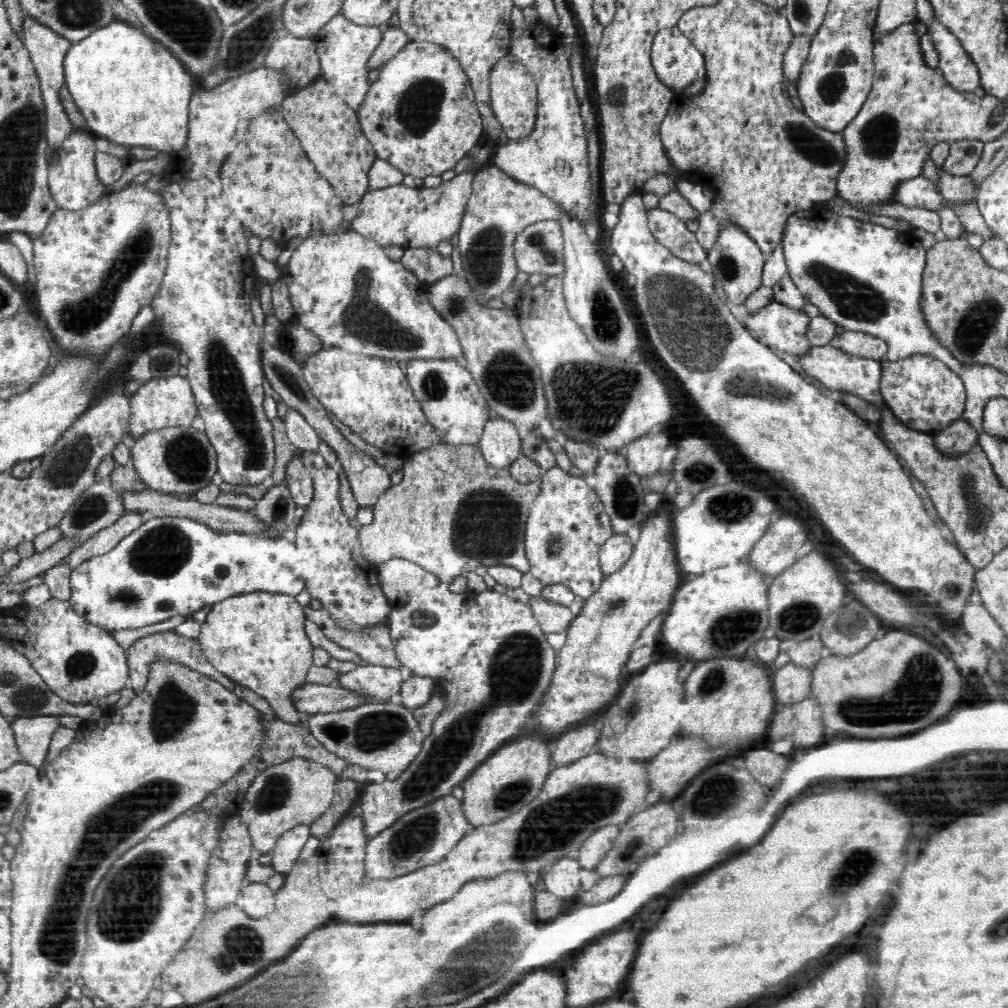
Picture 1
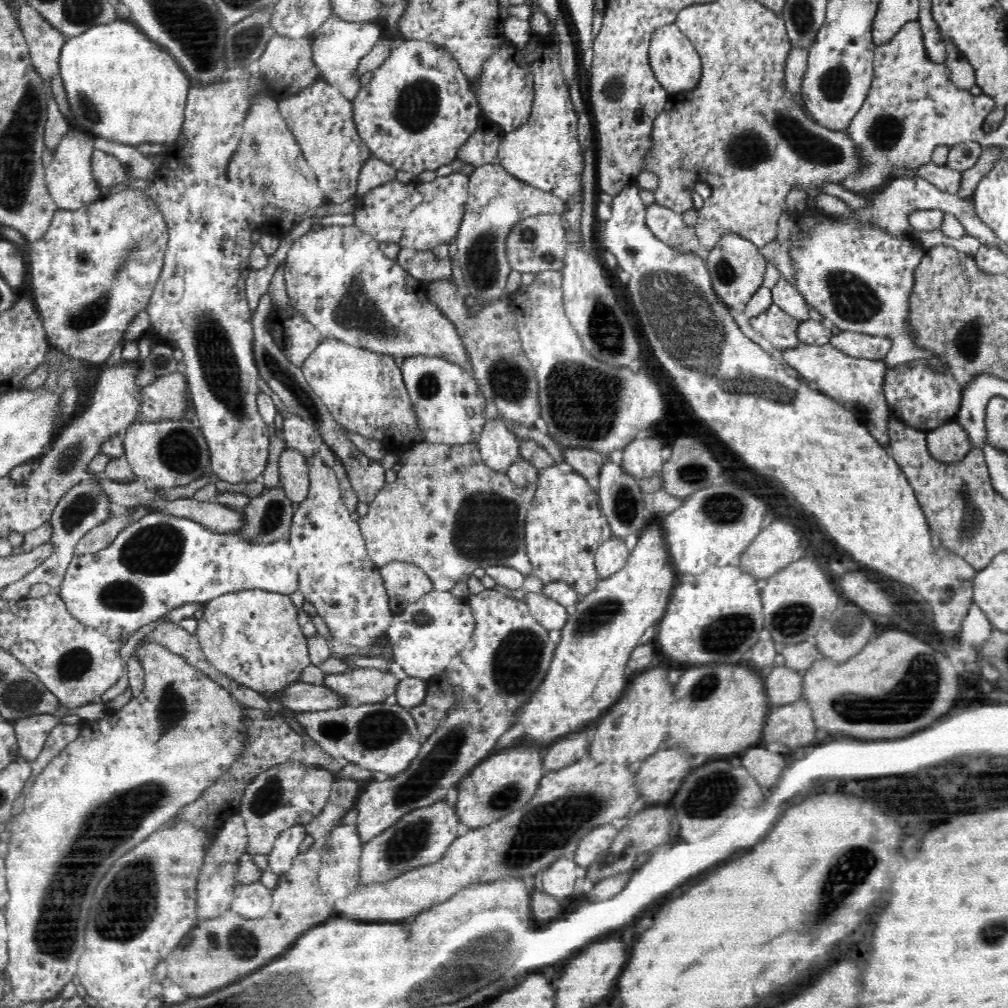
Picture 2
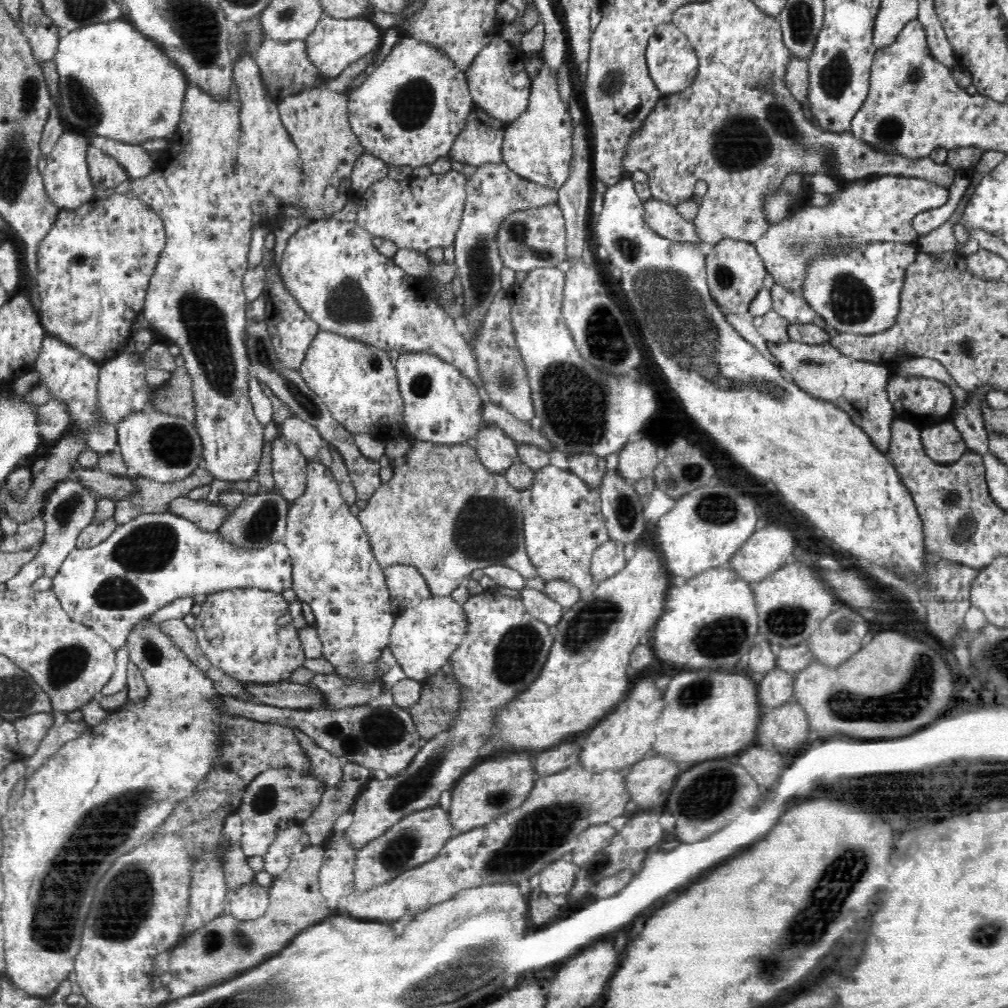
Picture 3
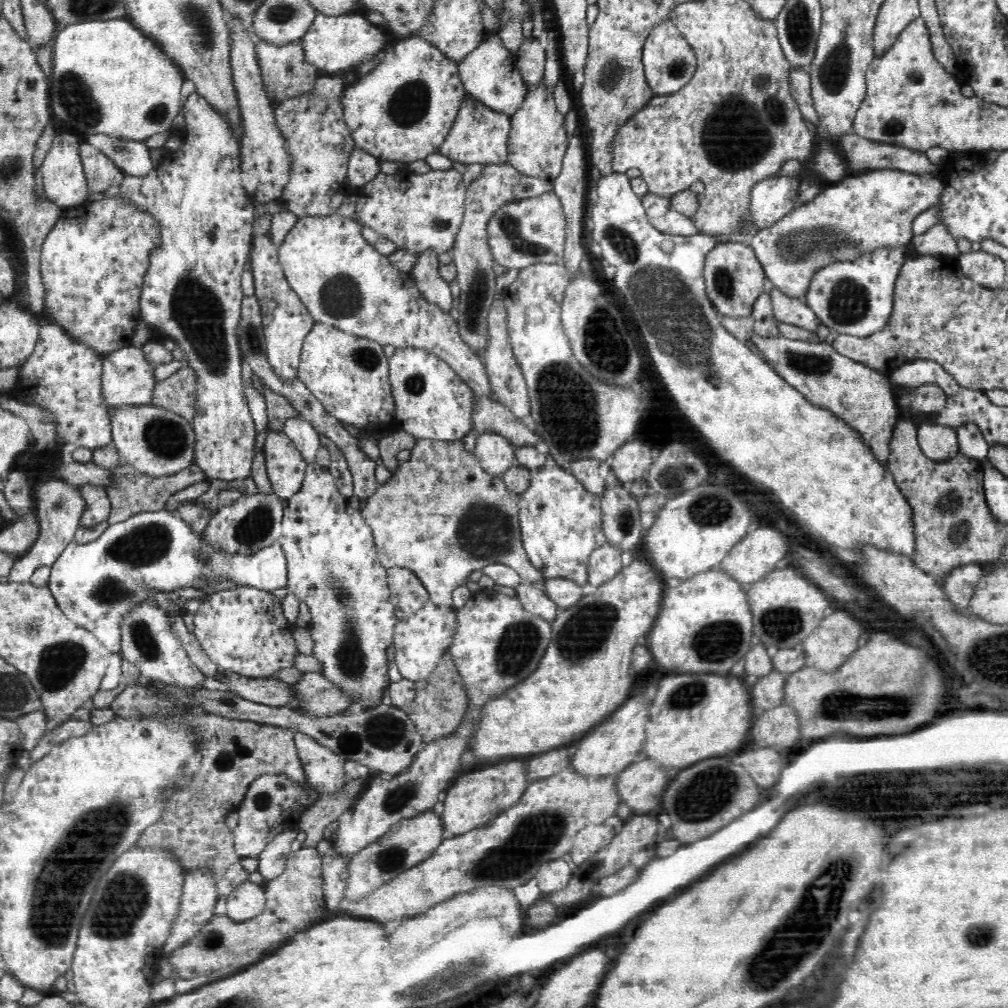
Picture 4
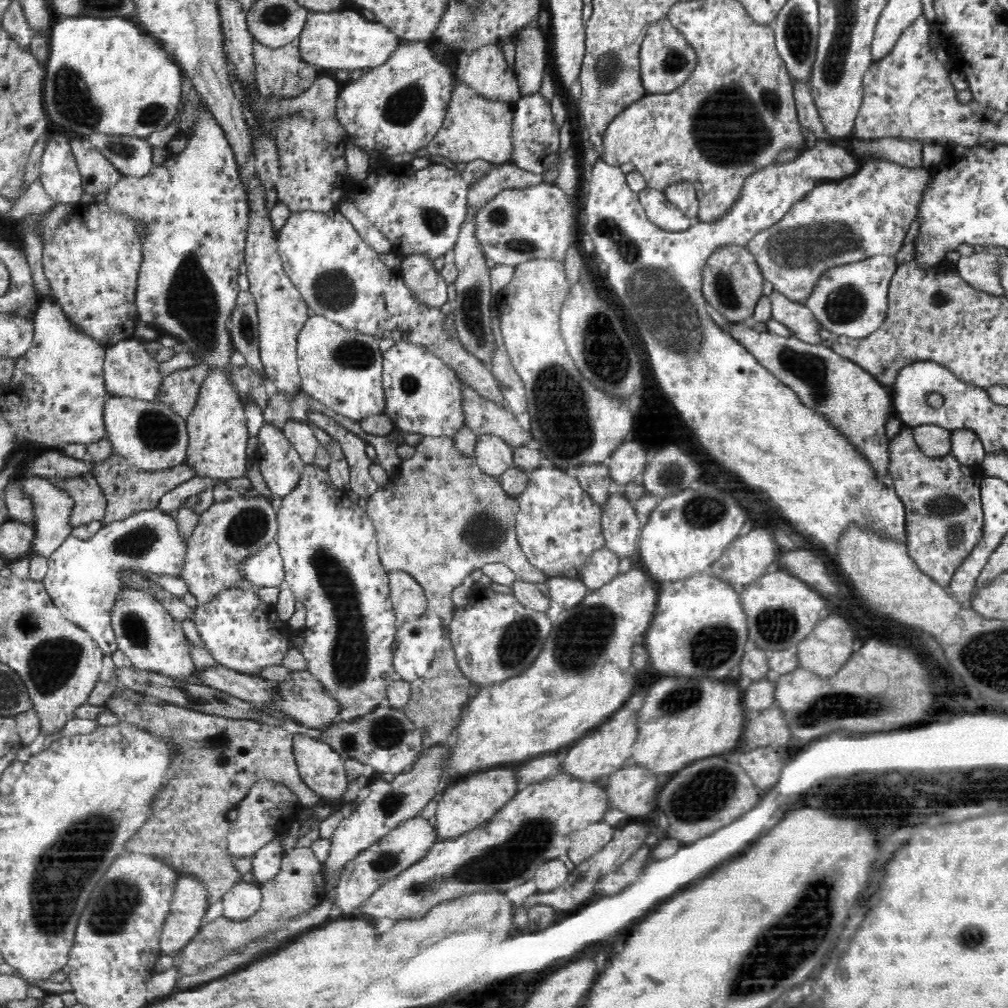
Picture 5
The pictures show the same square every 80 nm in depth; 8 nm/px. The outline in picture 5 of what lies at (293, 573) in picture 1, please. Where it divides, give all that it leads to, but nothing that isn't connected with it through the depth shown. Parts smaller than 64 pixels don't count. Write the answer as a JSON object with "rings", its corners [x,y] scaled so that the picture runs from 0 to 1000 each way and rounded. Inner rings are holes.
{"rings":[[[142,506],[138,509],[120,517],[113,517],[99,523],[87,536],[79,536],[69,530],[60,540],[56,548],[48,554],[48,565],[43,573],[43,580],[51,591],[53,598],[60,604],[60,607],[68,617],[81,622],[91,635],[95,637],[103,647],[103,650],[110,650],[116,645],[115,631],[111,626],[110,605],[114,603],[114,597],[121,592],[123,581],[119,574],[120,565],[131,565],[133,567],[149,567],[149,569],[179,569],[185,560],[186,536],[177,528],[173,510],[161,506]],[[272,536],[264,541],[256,550],[252,550],[240,558],[244,573],[254,581],[277,581],[283,574],[281,556],[277,542]]]}

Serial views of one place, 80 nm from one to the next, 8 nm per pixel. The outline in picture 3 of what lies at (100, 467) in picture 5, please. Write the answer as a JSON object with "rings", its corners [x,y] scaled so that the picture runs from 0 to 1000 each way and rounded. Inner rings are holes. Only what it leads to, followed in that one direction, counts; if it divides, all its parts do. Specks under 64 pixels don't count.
{"rings":[[[200,461],[181,477],[173,477],[169,480],[158,479],[139,471],[131,474],[130,477],[136,485],[130,491],[114,498],[112,515],[119,520],[132,517],[140,510],[165,508],[171,496],[183,493],[195,482],[202,482],[203,496],[209,485],[206,471]]]}

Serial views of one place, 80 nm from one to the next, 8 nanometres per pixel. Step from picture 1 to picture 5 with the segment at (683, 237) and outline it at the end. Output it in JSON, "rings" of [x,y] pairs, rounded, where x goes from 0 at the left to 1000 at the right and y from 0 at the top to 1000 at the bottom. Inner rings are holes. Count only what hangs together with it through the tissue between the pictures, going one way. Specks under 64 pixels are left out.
{"rings":[[[641,186],[632,190],[632,193],[645,221],[651,222],[660,229],[675,230],[684,227],[687,221],[691,220],[690,217],[683,216],[677,208],[668,204],[655,188]]]}

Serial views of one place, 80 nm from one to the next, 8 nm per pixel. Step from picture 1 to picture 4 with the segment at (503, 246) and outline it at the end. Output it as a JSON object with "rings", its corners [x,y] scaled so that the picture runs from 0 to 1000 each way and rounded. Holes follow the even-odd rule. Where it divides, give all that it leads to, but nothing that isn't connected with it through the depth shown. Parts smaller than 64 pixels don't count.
{"rings":[[[499,162],[481,164],[477,174],[463,185],[460,217],[446,252],[453,266],[456,284],[456,294],[454,304],[452,304],[454,308],[452,327],[455,328],[456,335],[468,344],[468,347],[476,348],[476,345],[481,343],[484,336],[484,312],[492,294],[492,272],[488,265],[492,260],[483,239],[482,222],[488,216],[488,212],[494,210],[496,204],[509,198],[550,190],[549,183],[549,180],[536,180],[532,177],[521,176],[520,173],[513,172],[508,164]]]}

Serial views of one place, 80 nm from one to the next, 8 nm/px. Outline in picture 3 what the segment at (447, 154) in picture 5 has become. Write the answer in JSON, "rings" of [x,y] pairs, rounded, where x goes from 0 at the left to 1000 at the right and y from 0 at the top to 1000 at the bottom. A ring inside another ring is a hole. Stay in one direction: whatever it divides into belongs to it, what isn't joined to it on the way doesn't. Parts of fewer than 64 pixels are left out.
{"rings":[[[472,104],[472,113],[464,121],[464,129],[452,137],[447,159],[462,164],[500,162],[499,140],[504,123],[494,120]]]}

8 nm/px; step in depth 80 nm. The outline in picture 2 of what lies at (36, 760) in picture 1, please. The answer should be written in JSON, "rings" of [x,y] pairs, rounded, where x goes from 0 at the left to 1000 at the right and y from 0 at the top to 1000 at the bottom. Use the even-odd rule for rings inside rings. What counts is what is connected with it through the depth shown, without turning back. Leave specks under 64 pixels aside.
{"rings":[[[39,708],[14,715],[21,754],[36,756],[48,729],[60,716],[59,711],[51,708]]]}

